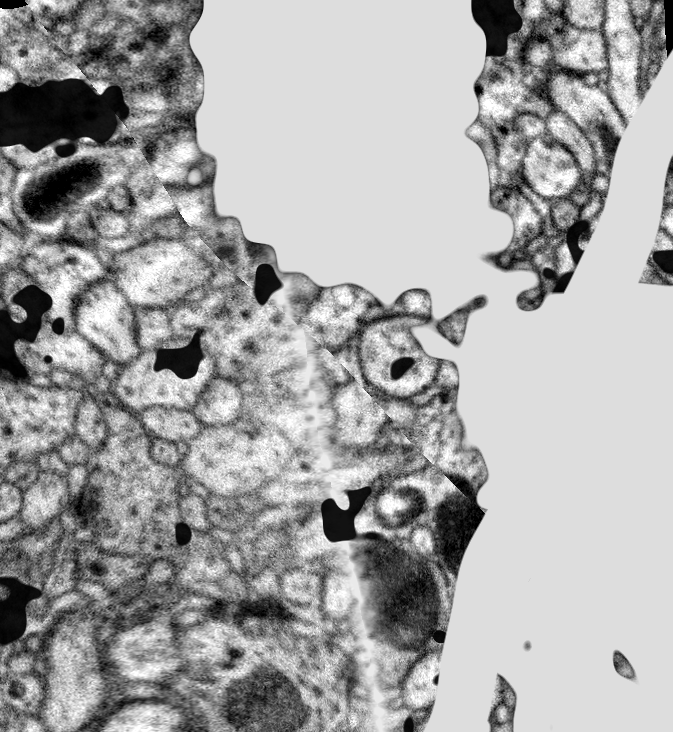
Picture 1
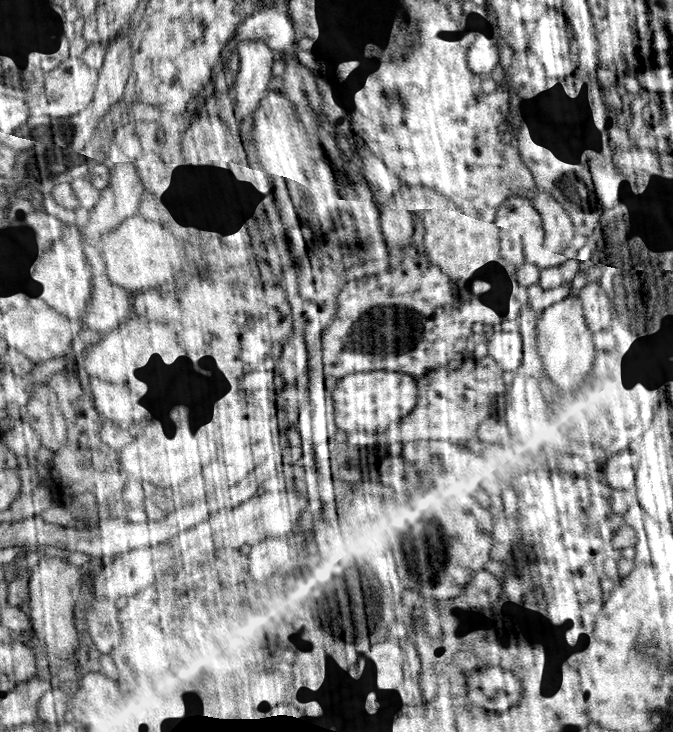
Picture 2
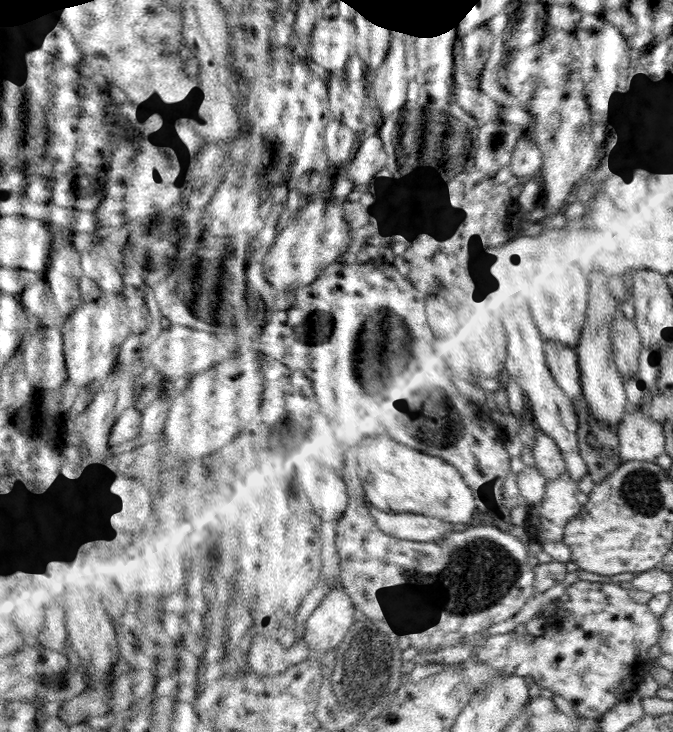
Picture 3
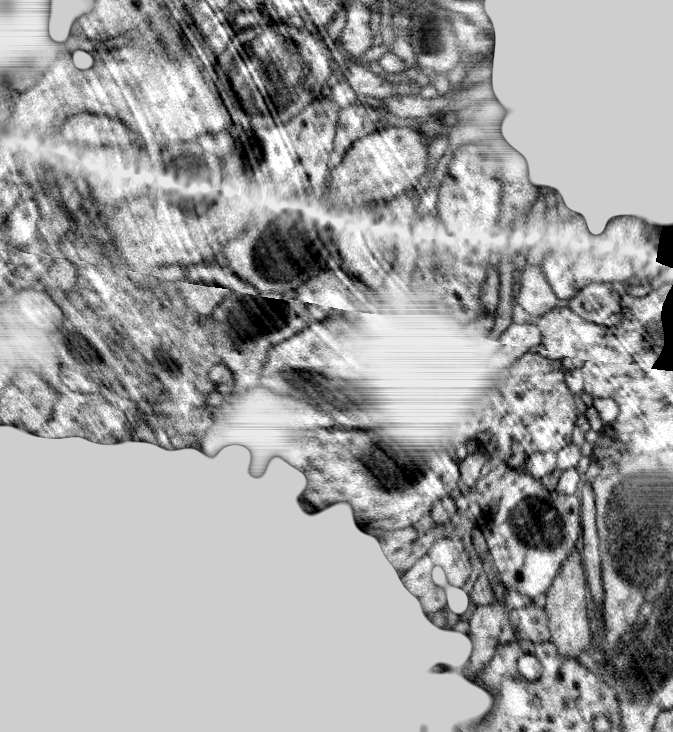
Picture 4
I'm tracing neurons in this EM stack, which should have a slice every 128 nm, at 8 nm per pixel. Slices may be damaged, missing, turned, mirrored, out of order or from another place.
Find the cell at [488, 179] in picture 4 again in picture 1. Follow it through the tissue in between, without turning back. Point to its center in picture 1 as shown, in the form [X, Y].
[552, 170]

